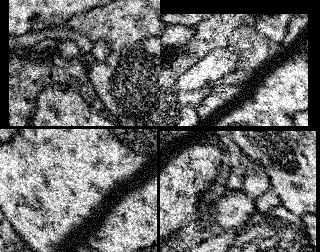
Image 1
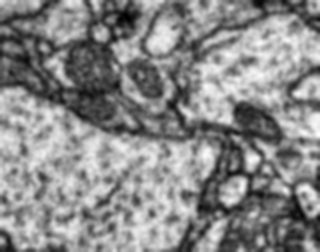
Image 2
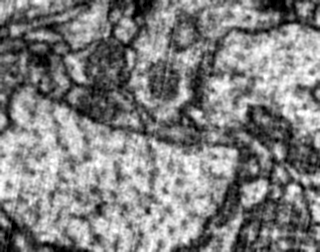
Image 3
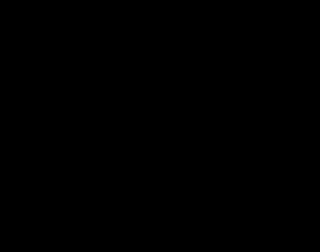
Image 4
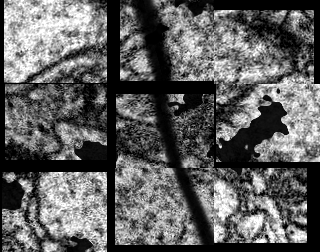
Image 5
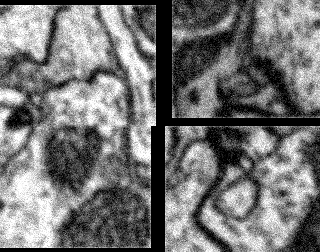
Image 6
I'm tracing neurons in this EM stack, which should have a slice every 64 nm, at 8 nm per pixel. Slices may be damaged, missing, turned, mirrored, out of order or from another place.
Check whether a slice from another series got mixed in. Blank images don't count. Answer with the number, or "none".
6

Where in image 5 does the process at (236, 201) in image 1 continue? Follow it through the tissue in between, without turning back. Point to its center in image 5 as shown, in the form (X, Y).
(251, 225)

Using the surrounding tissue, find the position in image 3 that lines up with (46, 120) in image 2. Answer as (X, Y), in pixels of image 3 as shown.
(60, 121)

